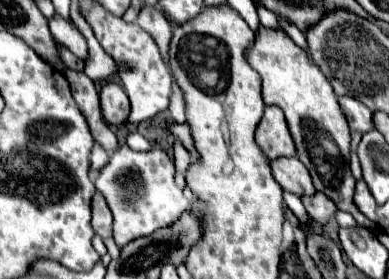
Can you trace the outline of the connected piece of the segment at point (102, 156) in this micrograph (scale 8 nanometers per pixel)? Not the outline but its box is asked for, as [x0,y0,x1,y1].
[92,142,108,172]

